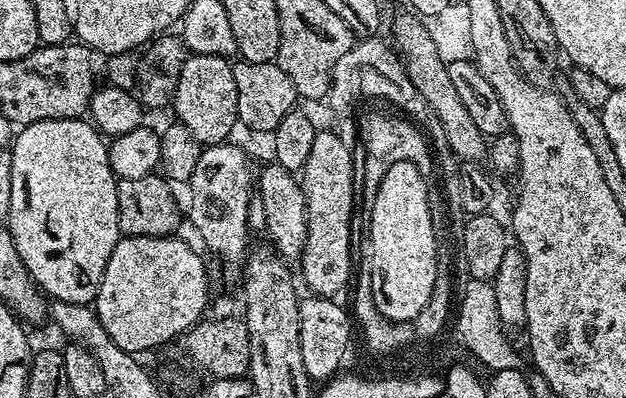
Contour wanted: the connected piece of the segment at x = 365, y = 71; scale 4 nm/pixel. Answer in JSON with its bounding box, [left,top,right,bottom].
[327,35,431,140]

